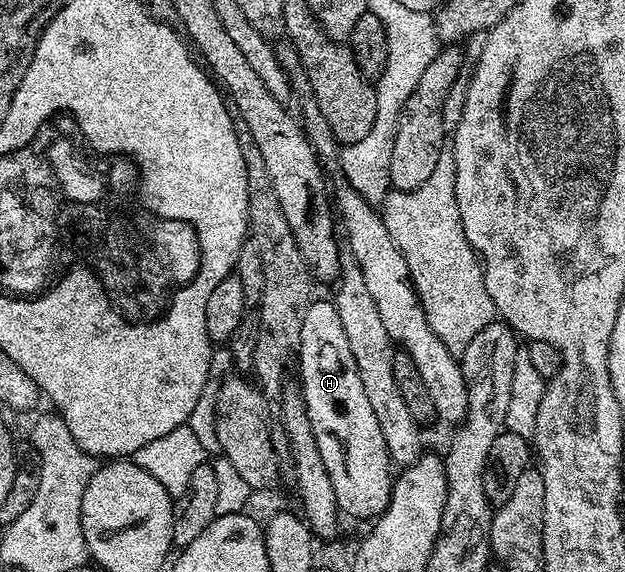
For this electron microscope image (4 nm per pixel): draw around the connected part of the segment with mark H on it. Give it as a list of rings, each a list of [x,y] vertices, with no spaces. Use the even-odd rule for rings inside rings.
[[[314,300],[310,304],[306,320],[302,320],[298,362],[299,358],[298,386],[304,396],[308,419],[314,428],[314,440],[318,444],[318,452],[322,456],[322,462],[326,464],[326,472],[330,472],[330,484],[334,484],[336,508],[341,515],[347,517],[349,514],[352,518],[375,520],[390,504],[394,463],[388,454],[386,440],[382,440],[382,428],[378,428],[378,416],[374,416],[374,408],[370,408],[370,399],[366,397],[366,388],[362,388],[362,376],[358,376],[358,364],[354,364],[354,352],[350,352],[346,332],[342,329],[342,316],[338,316],[335,301]]]

